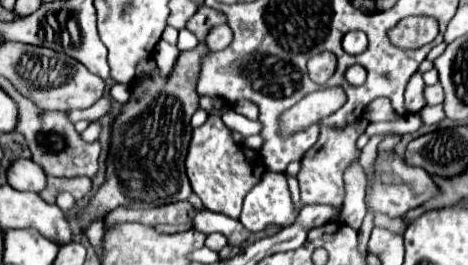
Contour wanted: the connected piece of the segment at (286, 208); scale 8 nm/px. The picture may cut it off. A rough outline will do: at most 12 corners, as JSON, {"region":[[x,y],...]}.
{"region":[[266,171],[244,199],[252,231],[296,221],[284,173]]}

